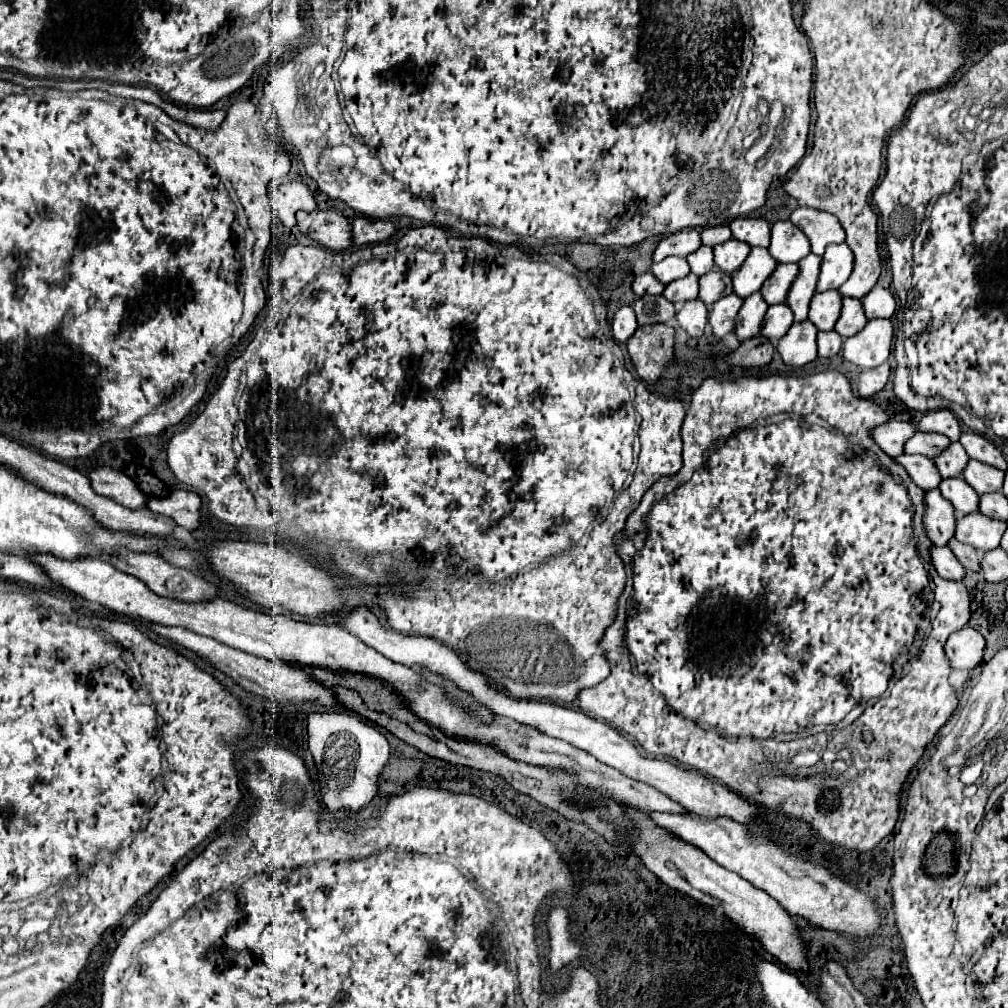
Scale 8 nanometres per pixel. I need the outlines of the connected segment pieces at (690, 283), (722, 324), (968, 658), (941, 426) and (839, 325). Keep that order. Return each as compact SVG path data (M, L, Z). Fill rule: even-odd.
M689 273L683 279L671 281L663 291L663 297L673 303L689 301L689 299L695 299L697 295L699 295L699 277L695 273Z
M735 293L719 299L713 305L713 309L709 311L709 325L717 339L723 339L725 335L733 333L735 319L737 319L741 305L743 305L743 299L739 299Z
M969 625L953 633L945 645L945 653L953 669L975 669L983 661L983 649L983 635Z
M939 409L939 411L929 411L923 415L919 421L919 431L923 433L941 433L947 435L951 441L959 441L961 437L961 425L957 417L949 409Z
M843 297L843 309L841 309L841 317L835 323L835 329L843 335L843 337L851 337L855 333L859 333L867 323L867 317L863 313L863 305L861 299L855 297Z

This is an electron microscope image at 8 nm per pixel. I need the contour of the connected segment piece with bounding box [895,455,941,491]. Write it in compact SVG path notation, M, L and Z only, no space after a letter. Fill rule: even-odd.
M903 455L903 457L897 457L895 461L899 461L909 477L915 481L915 485L919 485L921 489L929 491L929 489L937 489L939 483L941 483L941 475L939 471L935 469L933 465L933 459L927 459L927 457L919 457L919 455Z

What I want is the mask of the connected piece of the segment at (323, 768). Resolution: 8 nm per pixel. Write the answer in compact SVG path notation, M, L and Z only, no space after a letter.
M309 713L309 751L319 769L321 801L333 813L337 809L357 811L377 795L377 775L389 759L385 735L367 725L355 713Z

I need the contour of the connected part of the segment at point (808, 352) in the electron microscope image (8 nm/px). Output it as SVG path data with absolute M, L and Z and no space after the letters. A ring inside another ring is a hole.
M811 321L793 323L791 329L781 337L777 351L781 353L781 359L787 365L801 367L817 357L817 345L815 345L817 327L811 325Z

